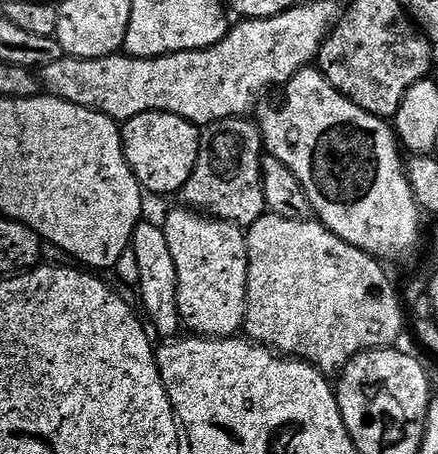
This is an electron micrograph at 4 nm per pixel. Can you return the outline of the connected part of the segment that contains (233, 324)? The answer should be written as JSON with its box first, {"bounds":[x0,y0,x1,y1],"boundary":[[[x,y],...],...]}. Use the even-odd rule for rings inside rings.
{"bounds":[161,209,247,339],"boundary":[[[194,209],[182,210],[169,212],[167,220],[162,220],[161,223],[165,241],[169,241],[169,253],[173,253],[173,261],[177,265],[177,305],[182,326],[188,332],[208,339],[226,339],[238,336],[247,318],[247,236],[244,228],[237,223],[227,223],[223,219],[212,219]]]}

